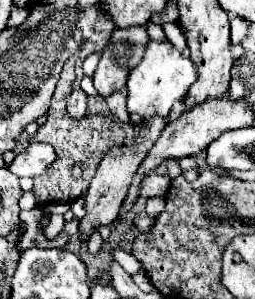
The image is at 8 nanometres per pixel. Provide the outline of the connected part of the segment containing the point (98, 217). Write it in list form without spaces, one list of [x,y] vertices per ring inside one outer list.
[[[150,118],[146,122],[142,122],[142,130],[140,136],[136,138],[136,142],[132,146],[116,146],[112,148],[104,160],[100,162],[96,176],[92,178],[90,186],[88,186],[88,194],[86,194],[86,216],[80,220],[80,238],[88,240],[92,228],[98,228],[100,224],[110,224],[112,220],[116,220],[116,216],[120,214],[120,206],[124,202],[124,194],[128,194],[128,186],[140,166],[140,162],[146,158],[148,150],[154,146],[154,142],[160,138],[162,130],[166,126],[164,118]]]

